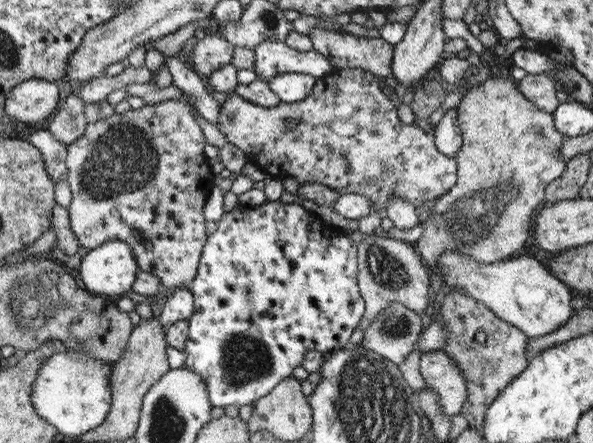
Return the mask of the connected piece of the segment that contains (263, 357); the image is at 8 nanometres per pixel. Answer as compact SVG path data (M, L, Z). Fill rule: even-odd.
M277 200L277 202L265 202L257 208L253 208L253 206L251 208L249 206L233 208L217 222L215 232L209 236L209 242L205 244L205 252L201 256L197 276L191 280L191 284L187 288L193 296L195 310L187 320L189 334L187 334L187 344L181 350L185 354L185 360L181 362L181 370L193 372L201 378L211 408L225 410L227 406L235 406L235 408L255 406L259 400L265 400L265 396L269 396L269 392L273 392L273 388L277 388L277 384L281 384L285 378L291 378L295 368L301 368L301 364L305 364L307 352L321 352L327 356L329 352L339 350L341 346L347 346L345 342L349 340L353 328L361 320L361 314L365 314L365 300L363 300L363 296L359 296L361 292L357 292L359 284L355 284L355 272L357 272L357 242L349 240L341 232L337 234L333 230L321 230L321 222L317 218L313 218L299 204L281 204Z

